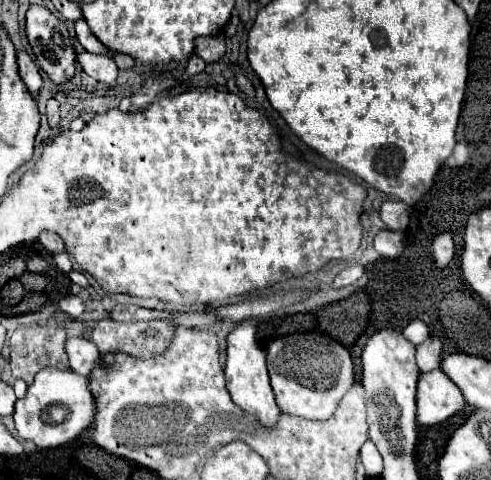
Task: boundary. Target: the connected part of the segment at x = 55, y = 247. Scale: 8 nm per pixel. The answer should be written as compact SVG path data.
M50 231L42 233L42 235L38 237L38 241L40 241L40 243L42 243L42 247L44 247L46 251L50 251L50 253L56 253L56 251L64 251L64 243L62 243L62 239L60 239L58 235L50 233Z

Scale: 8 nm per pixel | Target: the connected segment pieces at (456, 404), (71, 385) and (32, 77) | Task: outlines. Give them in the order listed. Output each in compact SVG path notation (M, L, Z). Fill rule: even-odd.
M442 369L422 373L416 389L418 425L438 425L466 405L460 389L450 381L450 377Z
M42 369L28 387L26 397L16 401L14 421L22 439L36 443L40 449L56 449L76 439L94 419L94 399L88 389L88 379L66 369Z
M26 51L18 53L18 65L20 65L20 77L22 77L22 81L26 83L28 91L32 95L36 95L40 91L40 87L42 87L42 77L40 77L38 65L34 63L34 59Z

